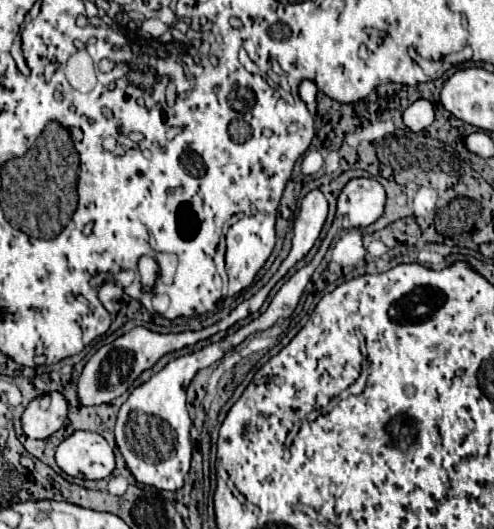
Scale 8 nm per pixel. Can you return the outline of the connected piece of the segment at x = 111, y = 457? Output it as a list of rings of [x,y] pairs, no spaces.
[[[73,432],[55,452],[57,466],[71,478],[103,480],[115,470],[115,454],[107,440],[95,432]]]

